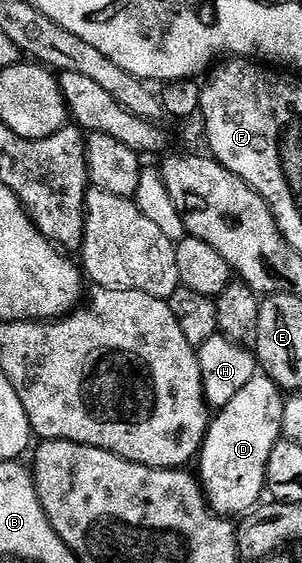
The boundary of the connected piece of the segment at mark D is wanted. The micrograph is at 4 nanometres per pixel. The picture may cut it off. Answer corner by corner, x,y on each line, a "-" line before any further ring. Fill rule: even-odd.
258,372
246,386
231,400
231,404
220,407
215,417
210,421
209,431
205,433
205,443
199,451
201,462
201,476
199,485
203,491
209,510
222,516
245,516
262,501
261,493
266,493
265,473
267,460
271,456
271,448
282,441
283,431
281,421
285,411
286,399
283,397
281,387
274,384
263,372

